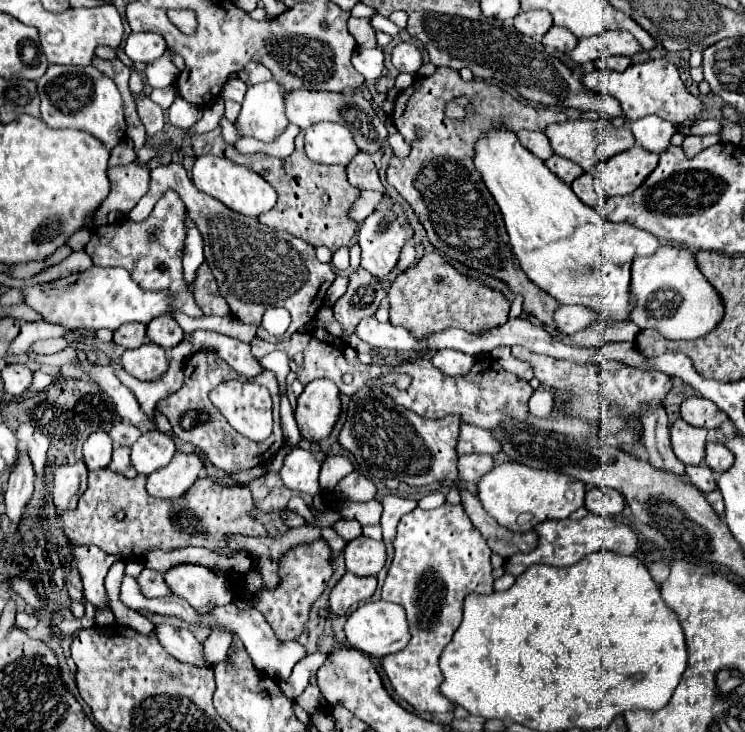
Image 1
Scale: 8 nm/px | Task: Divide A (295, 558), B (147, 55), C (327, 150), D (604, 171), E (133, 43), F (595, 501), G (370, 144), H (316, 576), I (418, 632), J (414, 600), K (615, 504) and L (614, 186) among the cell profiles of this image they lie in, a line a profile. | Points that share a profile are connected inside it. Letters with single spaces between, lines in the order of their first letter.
A H
B E
C
D L
F K
G
I J

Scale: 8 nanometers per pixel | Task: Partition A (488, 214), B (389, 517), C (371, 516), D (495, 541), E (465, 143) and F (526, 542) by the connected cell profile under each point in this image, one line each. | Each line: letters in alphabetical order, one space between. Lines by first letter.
A E
B
C
D F

